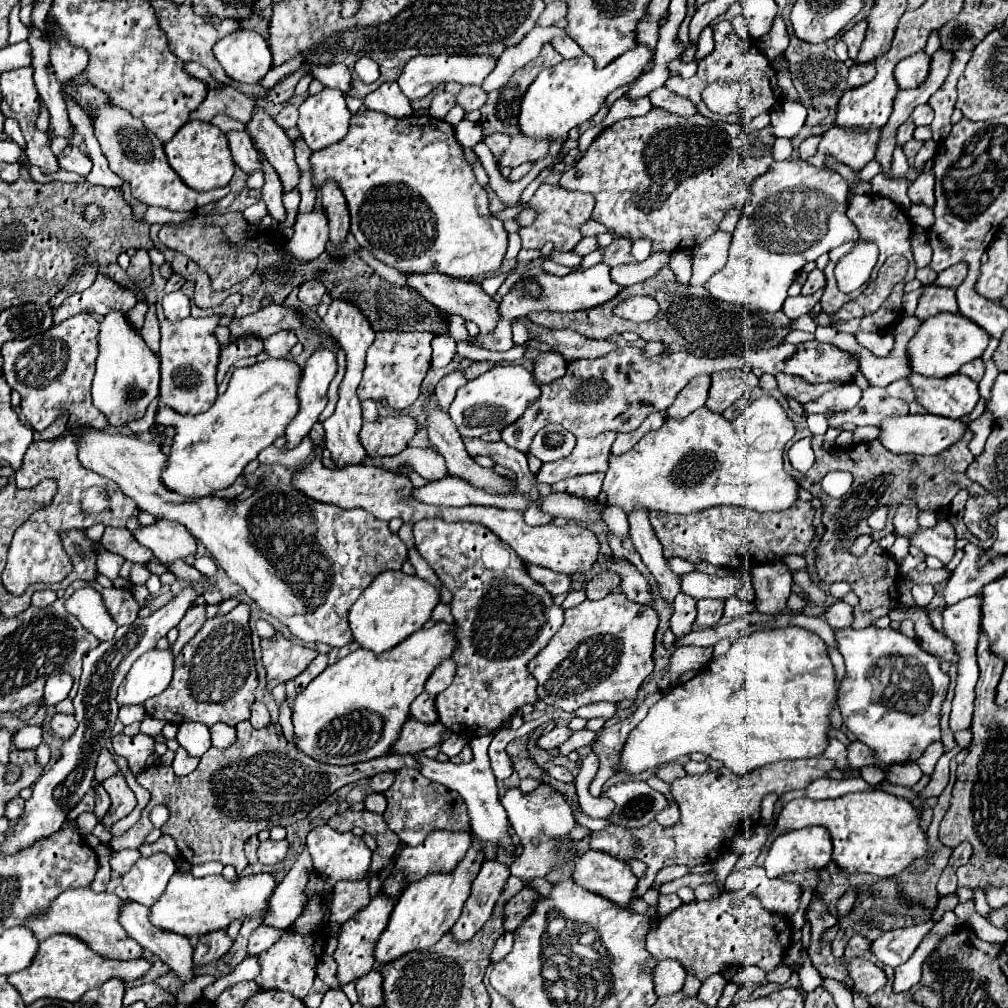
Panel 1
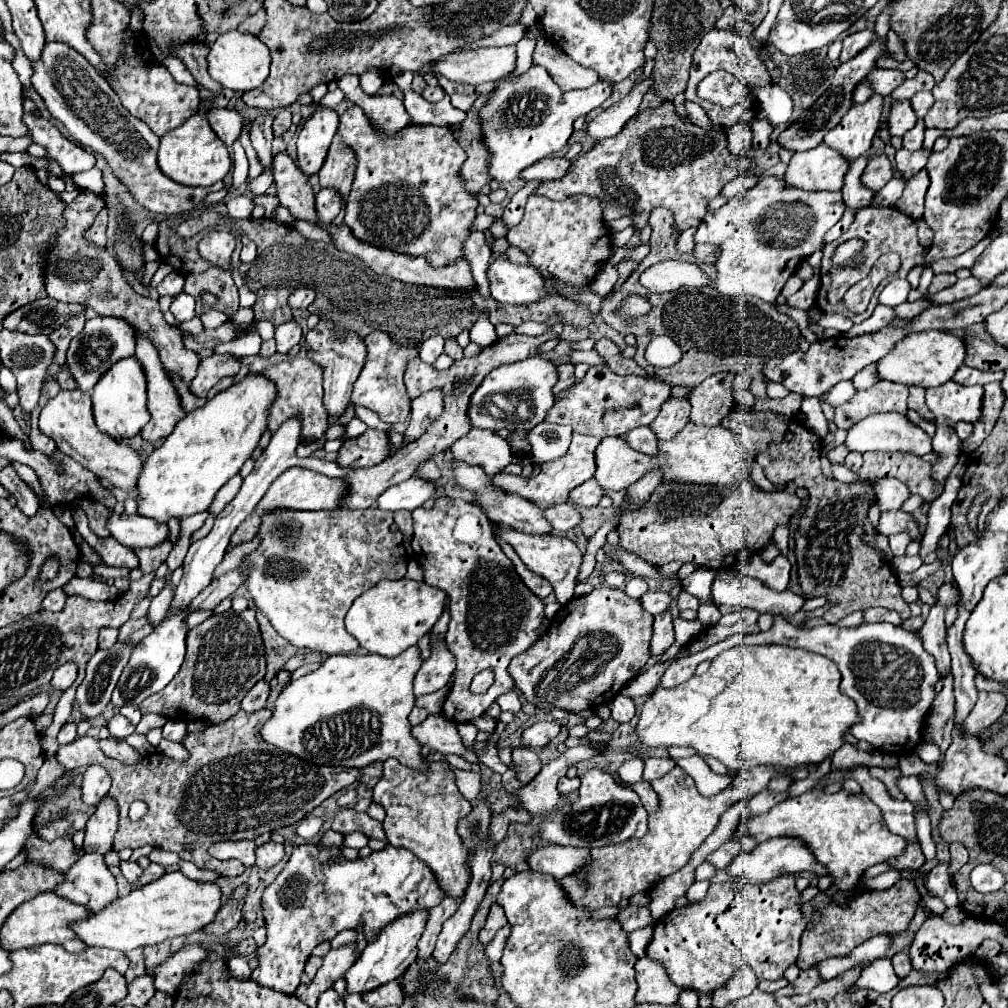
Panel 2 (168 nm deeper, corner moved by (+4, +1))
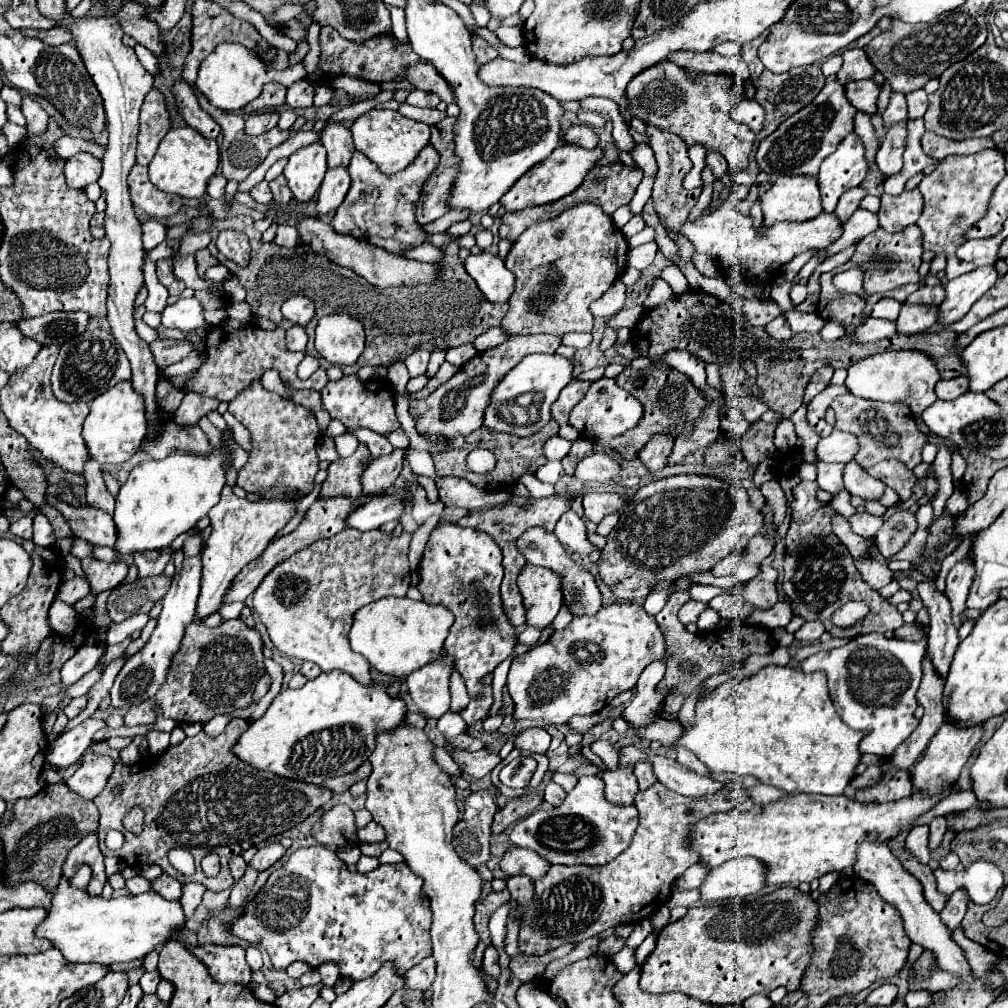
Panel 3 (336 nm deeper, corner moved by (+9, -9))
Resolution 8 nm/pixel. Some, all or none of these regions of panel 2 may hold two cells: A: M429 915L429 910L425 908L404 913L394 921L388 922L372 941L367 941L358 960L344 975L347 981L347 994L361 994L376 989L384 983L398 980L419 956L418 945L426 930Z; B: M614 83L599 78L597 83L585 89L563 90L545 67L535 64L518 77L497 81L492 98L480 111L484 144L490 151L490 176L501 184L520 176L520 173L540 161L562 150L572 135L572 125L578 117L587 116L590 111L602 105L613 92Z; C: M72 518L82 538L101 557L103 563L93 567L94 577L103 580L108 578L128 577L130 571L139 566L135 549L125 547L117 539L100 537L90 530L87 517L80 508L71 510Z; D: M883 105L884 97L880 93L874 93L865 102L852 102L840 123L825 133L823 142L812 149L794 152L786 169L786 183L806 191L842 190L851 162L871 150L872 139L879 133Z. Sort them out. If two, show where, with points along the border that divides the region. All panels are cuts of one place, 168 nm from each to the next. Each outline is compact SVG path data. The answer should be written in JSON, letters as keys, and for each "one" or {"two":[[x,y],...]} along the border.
{"A":"one","B":"one","C":{"two":[[102,563],[116,567],[129,567],[131,569]]},"D":{"two":[[822,142],[835,148],[850,162]]}}

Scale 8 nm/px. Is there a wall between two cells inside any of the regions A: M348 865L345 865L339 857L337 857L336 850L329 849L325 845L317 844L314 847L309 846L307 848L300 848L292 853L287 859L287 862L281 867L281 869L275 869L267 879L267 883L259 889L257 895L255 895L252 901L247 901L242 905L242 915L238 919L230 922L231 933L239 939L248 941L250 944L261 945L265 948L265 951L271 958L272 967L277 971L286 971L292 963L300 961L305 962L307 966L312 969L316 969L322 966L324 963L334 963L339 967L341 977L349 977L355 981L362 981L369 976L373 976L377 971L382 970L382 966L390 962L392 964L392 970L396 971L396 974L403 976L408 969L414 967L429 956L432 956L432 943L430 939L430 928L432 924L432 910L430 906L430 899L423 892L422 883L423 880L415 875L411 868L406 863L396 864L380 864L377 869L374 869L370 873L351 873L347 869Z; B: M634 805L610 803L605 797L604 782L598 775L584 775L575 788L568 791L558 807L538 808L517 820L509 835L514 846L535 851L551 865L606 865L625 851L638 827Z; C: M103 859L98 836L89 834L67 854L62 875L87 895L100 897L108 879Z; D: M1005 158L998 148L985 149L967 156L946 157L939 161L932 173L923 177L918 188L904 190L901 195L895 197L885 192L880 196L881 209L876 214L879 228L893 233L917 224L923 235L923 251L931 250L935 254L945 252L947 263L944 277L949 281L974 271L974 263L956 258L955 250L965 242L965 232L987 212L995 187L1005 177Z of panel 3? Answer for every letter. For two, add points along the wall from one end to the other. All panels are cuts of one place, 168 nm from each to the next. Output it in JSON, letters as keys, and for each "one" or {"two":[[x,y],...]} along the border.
{"A":"one","B":"one","C":{"two":[[70,880],[74,872],[81,865],[85,865],[90,870],[86,890]]},"D":{"two":[[918,188],[923,199],[923,208],[916,223]]}}

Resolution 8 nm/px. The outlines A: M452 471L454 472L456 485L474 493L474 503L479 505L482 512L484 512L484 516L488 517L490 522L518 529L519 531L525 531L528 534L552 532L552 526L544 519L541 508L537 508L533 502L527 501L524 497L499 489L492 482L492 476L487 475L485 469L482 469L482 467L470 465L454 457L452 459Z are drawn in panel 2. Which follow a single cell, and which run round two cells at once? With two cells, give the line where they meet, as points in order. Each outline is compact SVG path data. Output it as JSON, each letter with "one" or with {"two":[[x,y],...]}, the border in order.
{"A":"one"}

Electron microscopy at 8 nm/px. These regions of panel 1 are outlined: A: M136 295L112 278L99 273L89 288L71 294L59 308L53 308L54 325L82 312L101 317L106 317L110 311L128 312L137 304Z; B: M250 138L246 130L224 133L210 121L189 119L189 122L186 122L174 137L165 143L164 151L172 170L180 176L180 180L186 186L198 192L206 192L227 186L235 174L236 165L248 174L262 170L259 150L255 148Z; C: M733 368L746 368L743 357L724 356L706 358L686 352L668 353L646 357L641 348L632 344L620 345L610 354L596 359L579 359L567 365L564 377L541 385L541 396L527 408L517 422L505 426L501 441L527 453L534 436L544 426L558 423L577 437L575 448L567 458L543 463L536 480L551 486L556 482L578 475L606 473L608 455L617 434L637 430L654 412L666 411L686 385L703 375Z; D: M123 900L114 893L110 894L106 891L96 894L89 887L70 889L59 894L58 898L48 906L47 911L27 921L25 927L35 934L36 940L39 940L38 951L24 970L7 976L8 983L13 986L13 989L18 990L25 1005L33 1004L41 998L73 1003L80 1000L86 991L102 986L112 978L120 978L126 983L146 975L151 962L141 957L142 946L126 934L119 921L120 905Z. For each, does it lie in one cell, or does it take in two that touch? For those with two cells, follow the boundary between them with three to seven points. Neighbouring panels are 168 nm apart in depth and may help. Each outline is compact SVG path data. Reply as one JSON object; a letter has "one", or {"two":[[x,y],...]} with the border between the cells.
{"A":"one","B":{"two":[[225,133],[229,152],[235,165]]},"C":{"two":[[616,434],[613,431],[604,431],[594,436],[577,437]]},"D":{"two":[[39,943],[54,933],[67,933],[79,938],[106,958],[124,960],[141,957]]}}

